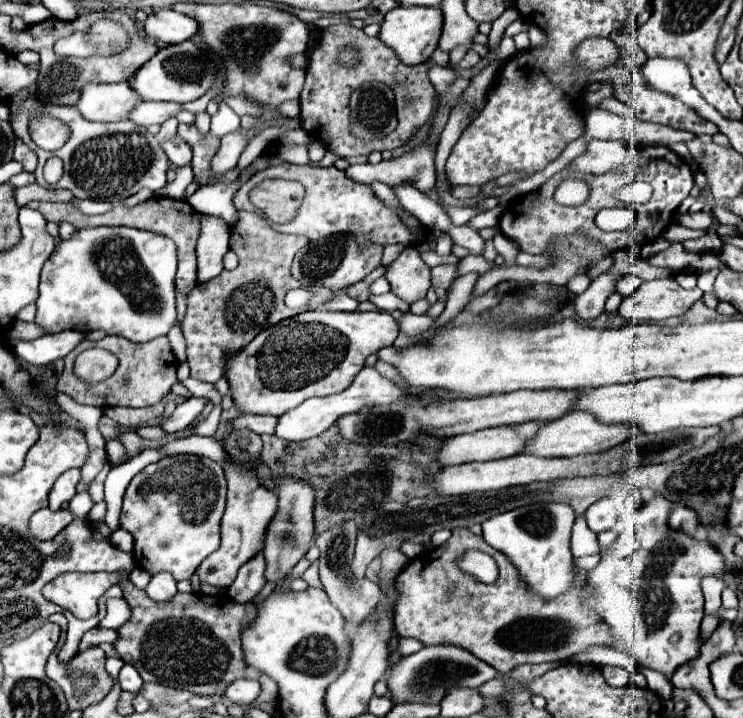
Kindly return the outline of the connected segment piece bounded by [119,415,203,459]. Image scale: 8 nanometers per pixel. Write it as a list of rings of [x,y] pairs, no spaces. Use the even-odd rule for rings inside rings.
[[[200,415],[193,422],[193,424],[188,428],[175,433],[167,434],[166,436],[164,436],[159,440],[149,440],[149,439],[142,438],[136,432],[133,432],[133,431],[122,433],[119,436],[119,440],[124,445],[127,457],[128,459],[130,459],[135,455],[139,454],[144,449],[157,448],[173,440],[176,440],[179,438],[185,438],[193,435],[194,429],[200,424],[202,420],[203,420],[203,416]]]

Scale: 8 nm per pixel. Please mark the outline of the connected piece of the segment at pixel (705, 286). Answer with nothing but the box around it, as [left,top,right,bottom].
[699,269,719,293]

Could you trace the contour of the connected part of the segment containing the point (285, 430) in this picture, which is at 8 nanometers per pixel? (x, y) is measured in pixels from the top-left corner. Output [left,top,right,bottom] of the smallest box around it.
[275,367,409,441]

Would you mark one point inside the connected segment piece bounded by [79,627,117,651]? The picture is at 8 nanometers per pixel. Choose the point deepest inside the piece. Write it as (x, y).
(95, 637)

